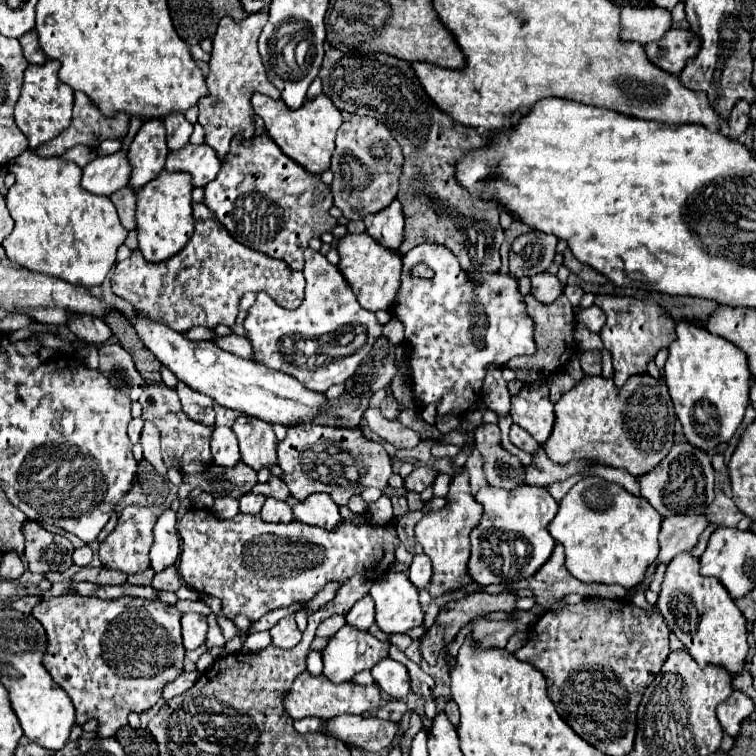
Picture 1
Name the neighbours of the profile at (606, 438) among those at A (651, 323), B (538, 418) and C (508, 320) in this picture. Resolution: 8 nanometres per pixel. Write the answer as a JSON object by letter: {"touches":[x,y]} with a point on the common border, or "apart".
{"A":{"touches":[627,379]},"B":{"touches":[553,425]},"C":"apart"}

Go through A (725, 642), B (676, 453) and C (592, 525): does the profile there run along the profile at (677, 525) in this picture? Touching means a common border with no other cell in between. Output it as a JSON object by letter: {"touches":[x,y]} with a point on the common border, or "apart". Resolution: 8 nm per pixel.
{"A":{"touches":[677,555]},"B":{"touches":[684,514]},"C":{"touches":[658,553]}}

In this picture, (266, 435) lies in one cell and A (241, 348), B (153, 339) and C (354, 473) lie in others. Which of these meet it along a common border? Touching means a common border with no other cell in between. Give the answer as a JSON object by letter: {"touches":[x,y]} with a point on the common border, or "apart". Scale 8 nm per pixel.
{"A":"apart","B":{"touches":[258,419]},"C":{"touches":[276,453]}}

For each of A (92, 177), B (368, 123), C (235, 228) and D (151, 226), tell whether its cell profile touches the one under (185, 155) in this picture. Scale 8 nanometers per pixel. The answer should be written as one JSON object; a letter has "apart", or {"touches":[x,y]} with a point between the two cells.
{"A":"apart","B":"apart","C":{"touches":[215,177]},"D":{"touches":[181,172]}}

